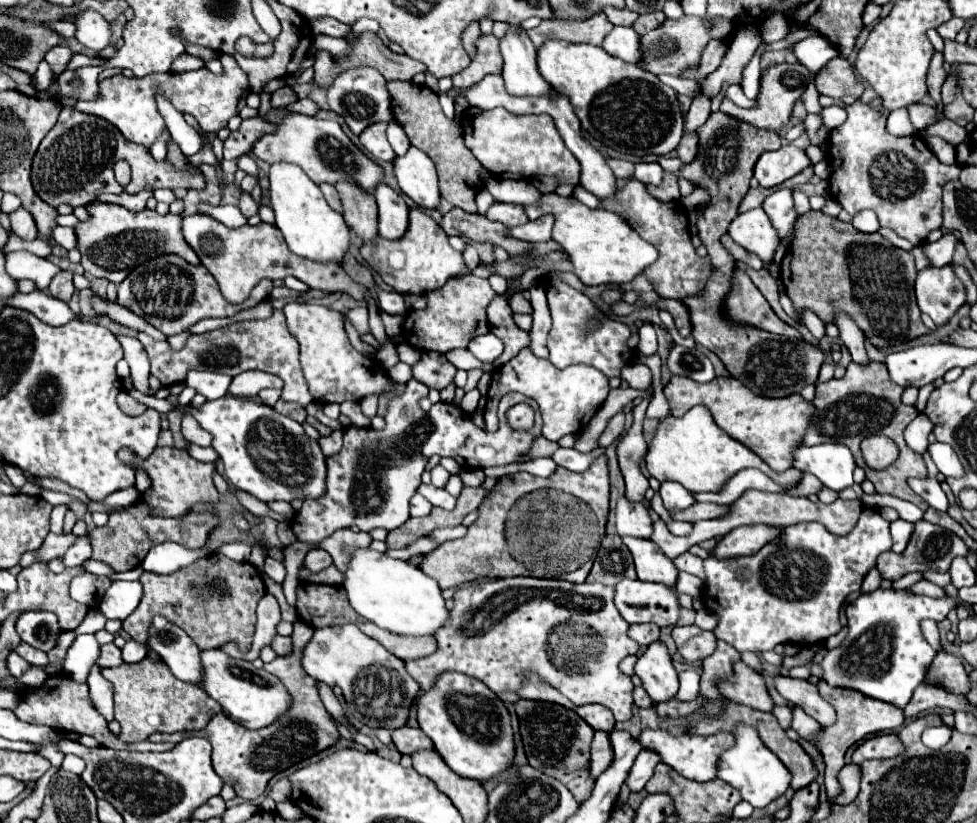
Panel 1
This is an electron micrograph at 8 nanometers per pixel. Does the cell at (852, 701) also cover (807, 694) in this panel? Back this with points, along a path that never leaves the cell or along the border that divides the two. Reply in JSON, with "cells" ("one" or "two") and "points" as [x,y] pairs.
{"cells":"two","points":[[817,685],[820,696],[834,707],[837,714],[833,724],[821,726]]}

